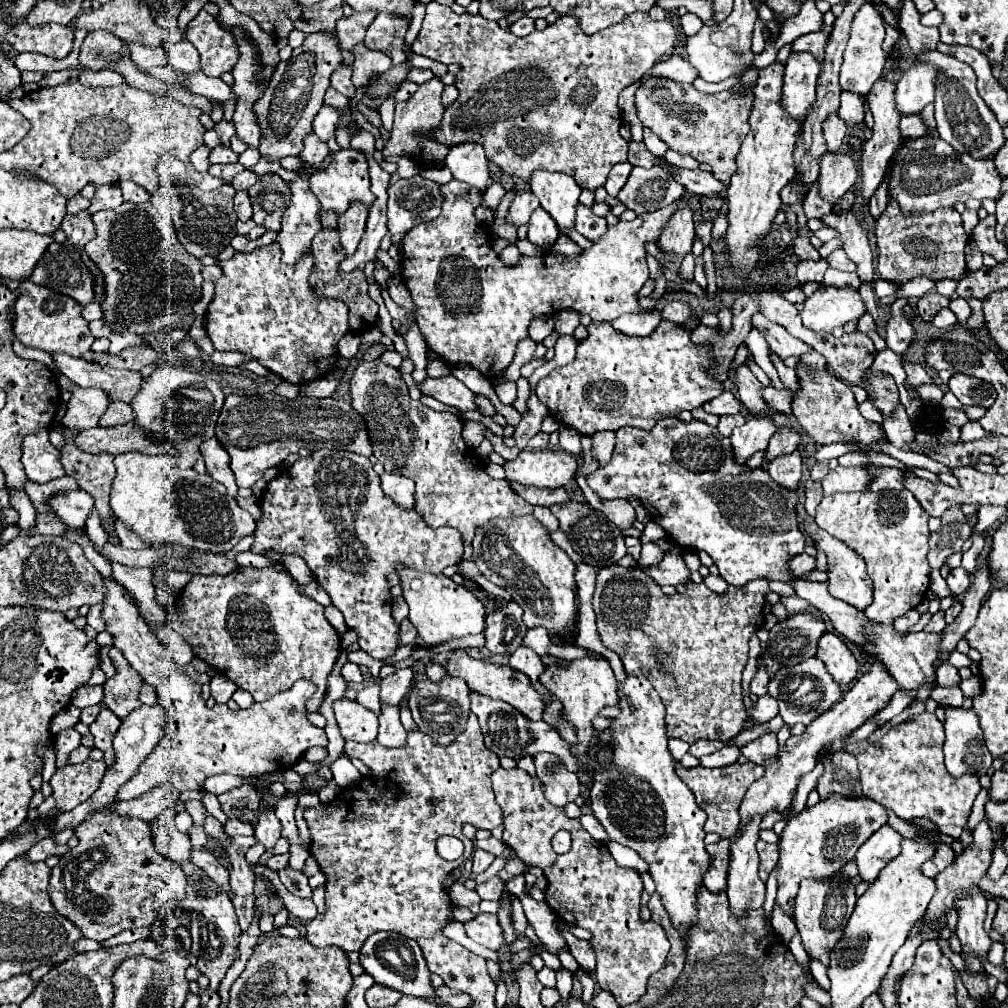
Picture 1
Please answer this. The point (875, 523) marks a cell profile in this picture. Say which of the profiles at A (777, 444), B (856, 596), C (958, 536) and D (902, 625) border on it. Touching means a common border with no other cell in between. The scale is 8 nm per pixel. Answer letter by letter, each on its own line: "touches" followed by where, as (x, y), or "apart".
A: apart
B: touches (855, 551)
C: touches (927, 552)
D: touches (902, 615)

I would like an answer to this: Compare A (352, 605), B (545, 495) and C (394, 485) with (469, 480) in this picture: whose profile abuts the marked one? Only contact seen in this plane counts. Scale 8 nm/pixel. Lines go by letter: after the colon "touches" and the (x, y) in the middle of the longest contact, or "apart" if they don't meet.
A: touches (439, 526)
B: touches (520, 495)
C: touches (407, 477)

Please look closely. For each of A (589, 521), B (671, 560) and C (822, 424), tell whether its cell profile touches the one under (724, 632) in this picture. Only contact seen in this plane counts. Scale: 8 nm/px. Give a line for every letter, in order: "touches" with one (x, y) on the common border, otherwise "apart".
A: touches (606, 566)
B: touches (650, 577)
C: apart

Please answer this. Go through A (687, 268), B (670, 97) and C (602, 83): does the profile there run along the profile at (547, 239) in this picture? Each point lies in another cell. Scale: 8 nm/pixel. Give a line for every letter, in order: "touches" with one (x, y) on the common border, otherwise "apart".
A: apart
B: apart
C: apart

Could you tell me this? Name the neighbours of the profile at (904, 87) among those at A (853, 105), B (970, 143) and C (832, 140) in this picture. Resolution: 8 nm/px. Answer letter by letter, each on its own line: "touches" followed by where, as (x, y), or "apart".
A: apart
B: touches (936, 75)
C: apart

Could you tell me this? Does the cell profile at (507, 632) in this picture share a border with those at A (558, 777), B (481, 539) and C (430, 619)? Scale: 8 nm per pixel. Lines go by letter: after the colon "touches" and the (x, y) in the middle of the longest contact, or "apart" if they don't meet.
A: apart
B: touches (521, 614)
C: touches (485, 623)

